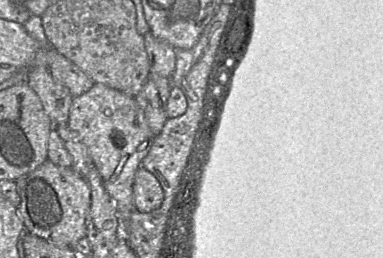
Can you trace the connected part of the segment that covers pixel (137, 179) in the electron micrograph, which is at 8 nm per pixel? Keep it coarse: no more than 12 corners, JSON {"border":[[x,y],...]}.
{"border":[[140,166],[132,185],[133,208],[148,213],[159,207],[163,189]]}

